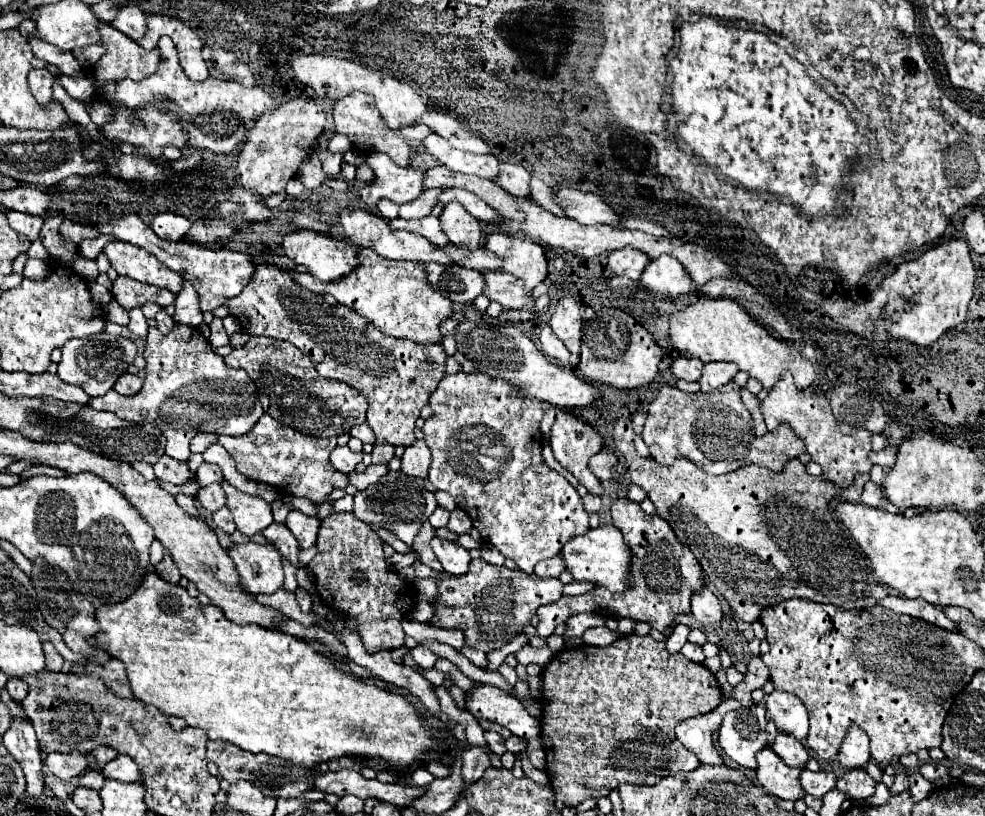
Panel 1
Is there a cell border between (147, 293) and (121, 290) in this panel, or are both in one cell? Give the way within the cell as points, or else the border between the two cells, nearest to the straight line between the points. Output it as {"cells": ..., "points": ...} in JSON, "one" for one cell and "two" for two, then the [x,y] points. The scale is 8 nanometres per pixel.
{"cells":"one","points":[[129,284]]}

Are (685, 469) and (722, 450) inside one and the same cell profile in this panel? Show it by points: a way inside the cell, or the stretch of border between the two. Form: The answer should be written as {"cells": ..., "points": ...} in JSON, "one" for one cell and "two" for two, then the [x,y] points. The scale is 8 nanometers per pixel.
{"cells":"two","points":[[659,463],[663,466],[670,466],[678,456],[683,455],[689,457],[689,460],[692,460],[705,472],[714,475],[734,472],[745,466]]}

